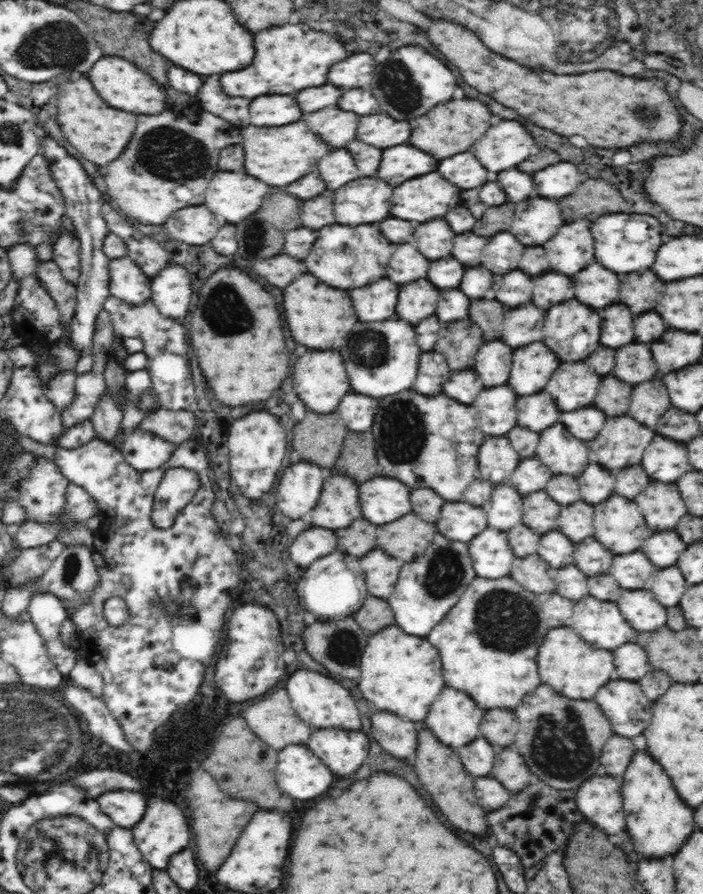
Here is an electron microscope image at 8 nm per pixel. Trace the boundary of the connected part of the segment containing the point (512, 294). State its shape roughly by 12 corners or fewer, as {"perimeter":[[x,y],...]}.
{"perimeter":[[520,270],[494,276],[496,300],[504,306],[532,302],[534,284]]}

